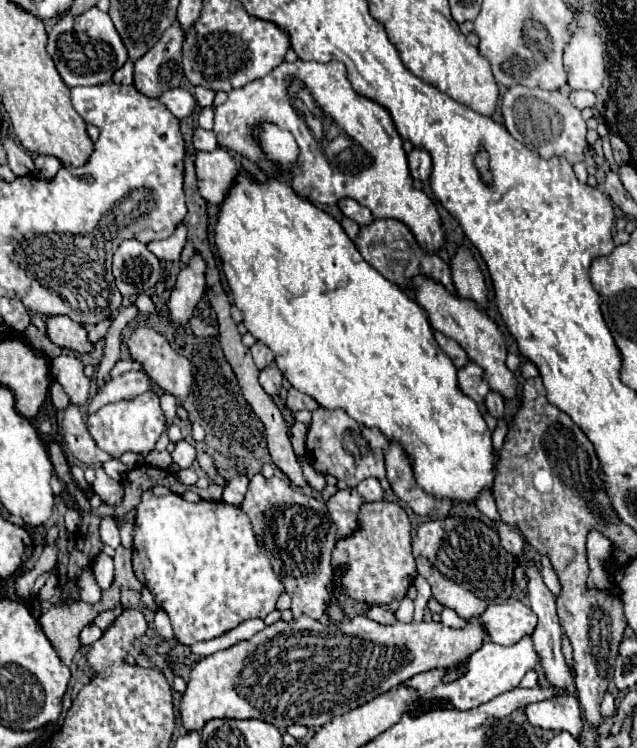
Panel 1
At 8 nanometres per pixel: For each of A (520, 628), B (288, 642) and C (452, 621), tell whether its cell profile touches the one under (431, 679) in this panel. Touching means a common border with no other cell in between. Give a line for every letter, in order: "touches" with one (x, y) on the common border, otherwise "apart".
A: touches (508, 644)
B: touches (445, 667)
C: apart

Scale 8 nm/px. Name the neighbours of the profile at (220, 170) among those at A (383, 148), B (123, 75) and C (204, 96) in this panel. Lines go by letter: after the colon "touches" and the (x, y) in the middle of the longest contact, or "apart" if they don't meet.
A: touches (227, 149)
B: apart
C: apart

